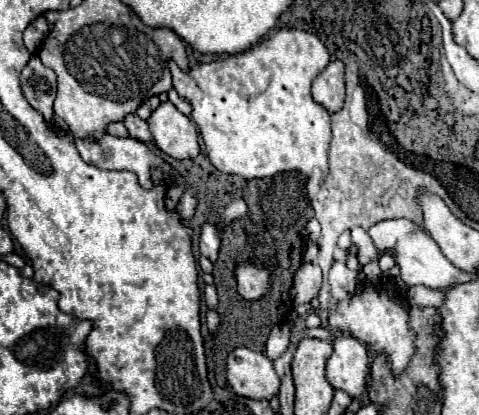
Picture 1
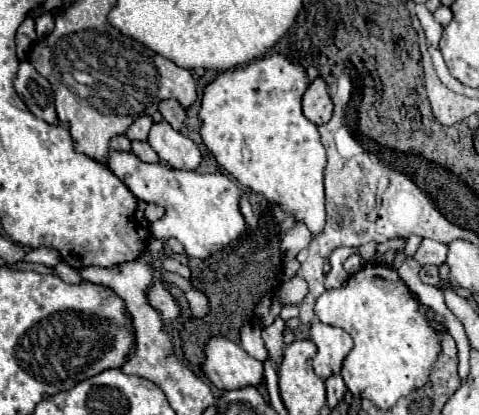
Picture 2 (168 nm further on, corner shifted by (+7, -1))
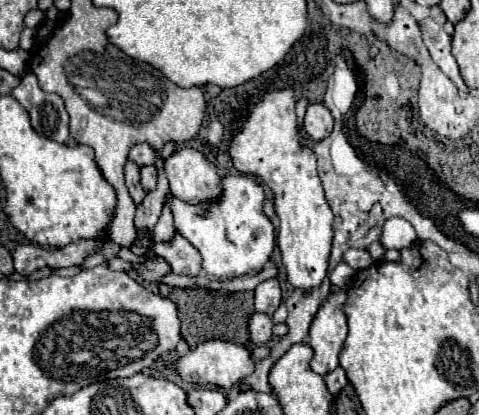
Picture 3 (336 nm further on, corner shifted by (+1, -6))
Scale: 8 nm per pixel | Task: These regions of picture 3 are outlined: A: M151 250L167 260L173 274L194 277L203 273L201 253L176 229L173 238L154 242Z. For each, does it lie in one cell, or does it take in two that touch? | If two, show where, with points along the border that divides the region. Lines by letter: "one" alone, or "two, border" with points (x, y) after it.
A: one

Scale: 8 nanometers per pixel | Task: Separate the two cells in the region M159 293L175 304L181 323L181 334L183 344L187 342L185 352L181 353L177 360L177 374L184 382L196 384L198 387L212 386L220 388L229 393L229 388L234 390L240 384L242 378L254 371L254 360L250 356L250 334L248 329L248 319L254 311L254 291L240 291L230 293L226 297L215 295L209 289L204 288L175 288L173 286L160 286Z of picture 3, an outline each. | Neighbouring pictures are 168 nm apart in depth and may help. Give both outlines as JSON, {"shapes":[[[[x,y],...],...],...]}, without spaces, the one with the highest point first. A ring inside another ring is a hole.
{"shapes":[[[[160,286],[159,293],[175,304],[181,323],[183,344],[186,348],[196,348],[199,343],[220,339],[237,345],[250,346],[250,334],[248,319],[254,311],[254,291],[240,291],[230,293],[226,297],[215,295],[209,289],[204,288],[175,288],[173,286]]],[[[211,339],[207,342],[199,343],[196,348],[187,349],[181,353],[177,360],[177,374],[184,382],[196,384],[198,387],[212,386],[220,388],[229,393],[229,388],[234,390],[240,384],[242,378],[254,371],[254,360],[250,356],[249,347],[237,345],[237,343],[227,342],[220,339]]]]}

